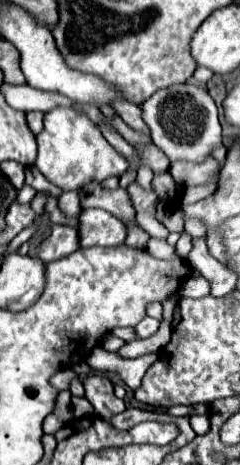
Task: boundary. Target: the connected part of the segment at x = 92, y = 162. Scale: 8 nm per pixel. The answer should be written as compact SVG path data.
M55 107L45 113L45 129L37 135L39 155L35 167L63 191L81 191L89 183L103 183L109 177L121 177L131 167L107 139L99 127L77 107Z

